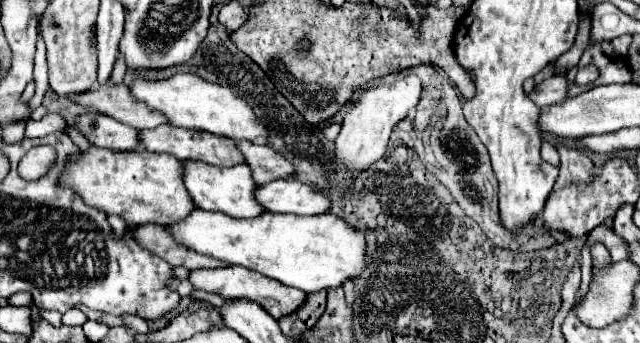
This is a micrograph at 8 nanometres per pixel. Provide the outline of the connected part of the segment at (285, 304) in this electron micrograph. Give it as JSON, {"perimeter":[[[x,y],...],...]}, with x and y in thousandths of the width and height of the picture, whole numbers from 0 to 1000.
{"perimeter":[[[356,776],[356,781],[319,781],[319,787],[300,787],[294,816],[303,828],[303,840],[319,845],[319,851],[334,851],[350,863],[353,875],[366,875],[366,869],[381,869],[381,875],[394,875],[400,886],[406,886],[425,927],[438,933],[441,921],[450,921],[456,910],[463,910],[463,898],[469,898],[478,875],[478,851],[469,851],[463,840],[450,840],[444,828],[438,828],[434,816],[406,805],[406,793],[394,793],[388,781],[375,781],[375,776]]]}

